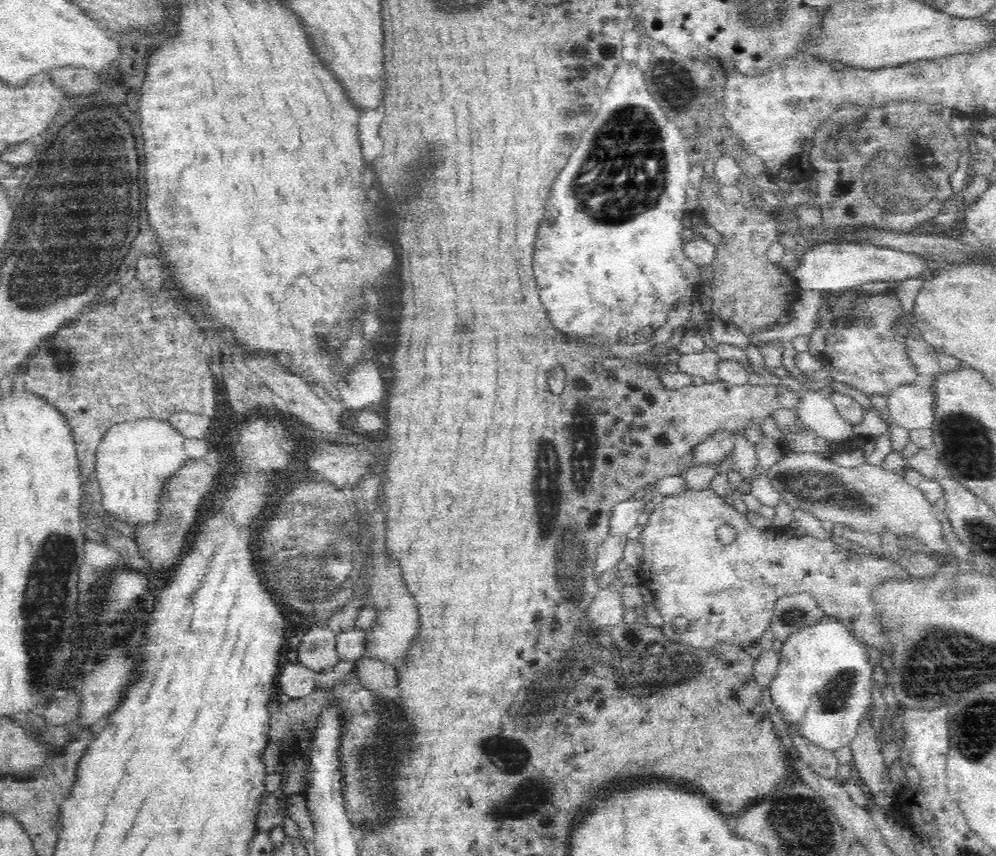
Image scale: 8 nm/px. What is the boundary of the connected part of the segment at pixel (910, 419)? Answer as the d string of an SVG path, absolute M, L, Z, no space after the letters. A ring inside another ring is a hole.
M916 382L898 385L887 394L887 407L893 422L908 430L932 426L933 392L930 387Z

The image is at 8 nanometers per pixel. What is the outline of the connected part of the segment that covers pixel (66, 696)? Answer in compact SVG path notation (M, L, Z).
M72 688L60 689L56 692L56 697L50 697L44 707L44 720L46 723L52 723L52 725L61 724L75 724L76 717L79 712L79 694L72 690Z

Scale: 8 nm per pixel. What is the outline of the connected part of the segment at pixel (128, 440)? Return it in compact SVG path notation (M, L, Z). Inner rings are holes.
M132 417L108 428L98 445L94 470L106 512L129 526L156 522L162 486L188 458L184 440L169 421L156 417Z

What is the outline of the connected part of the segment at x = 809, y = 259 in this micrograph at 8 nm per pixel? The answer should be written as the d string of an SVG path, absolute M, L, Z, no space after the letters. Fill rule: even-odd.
M837 241L813 242L803 253L802 267L799 273L800 290L819 290L824 294L840 291L862 284L878 281L906 280L906 278L923 278L932 265L924 257L911 252L900 252L890 248L880 248L869 244L855 244Z

